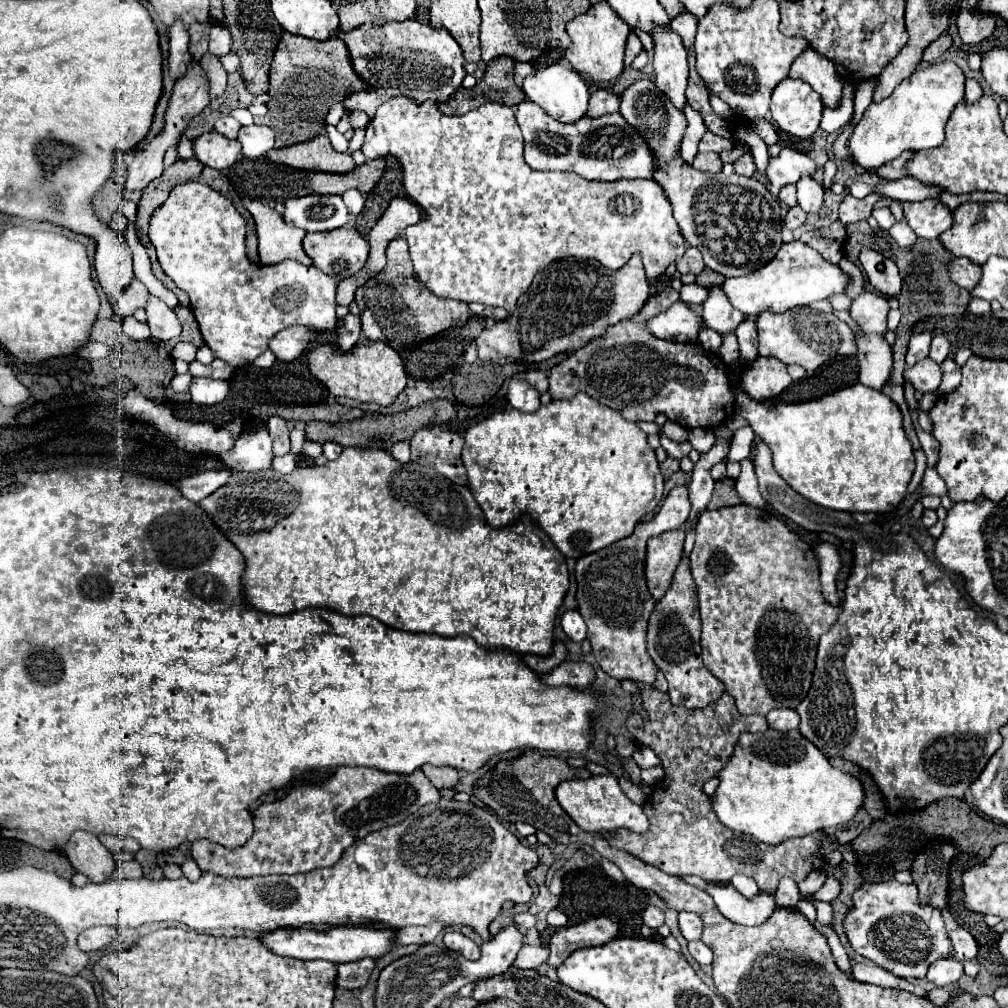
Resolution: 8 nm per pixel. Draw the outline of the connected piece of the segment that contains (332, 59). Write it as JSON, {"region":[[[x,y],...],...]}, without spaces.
{"region":[[[284,32],[270,68],[268,114],[262,116],[260,122],[276,132],[276,148],[306,142],[324,134],[322,120],[336,102],[348,98],[352,92],[362,92],[364,88],[368,88],[368,84],[364,86],[364,80],[356,76],[348,48],[340,38],[334,36],[324,42],[314,42]]]}

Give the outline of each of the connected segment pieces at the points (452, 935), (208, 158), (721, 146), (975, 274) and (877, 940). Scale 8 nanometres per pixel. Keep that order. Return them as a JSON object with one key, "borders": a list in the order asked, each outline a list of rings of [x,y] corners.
{"borders":[[[[446,932],[444,934],[444,946],[448,950],[454,950],[454,952],[466,956],[468,960],[478,960],[480,958],[480,946],[474,944],[470,938],[466,938],[460,932]]],[[[214,130],[200,134],[198,138],[192,140],[192,144],[194,144],[194,158],[216,170],[230,168],[240,156],[240,142],[228,140]]],[[[706,132],[698,144],[700,152],[724,152],[724,150],[732,150],[732,142],[724,140],[712,132]]],[[[952,258],[952,262],[948,264],[948,272],[950,272],[950,278],[966,290],[972,290],[982,276],[982,268],[972,264],[966,258]]],[[[886,880],[878,884],[862,884],[852,896],[852,908],[844,916],[844,932],[848,936],[850,946],[856,954],[868,958],[880,968],[900,976],[900,978],[926,978],[928,966],[934,960],[952,956],[952,944],[948,940],[942,912],[934,906],[920,904],[916,884],[900,884],[896,880]]]]}

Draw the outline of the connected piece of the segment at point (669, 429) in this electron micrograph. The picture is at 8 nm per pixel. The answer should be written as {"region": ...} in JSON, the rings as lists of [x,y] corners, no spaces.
{"region":[[[666,422],[664,424],[664,434],[668,434],[668,438],[670,440],[674,440],[674,442],[684,442],[686,438],[688,438],[688,430],[686,428],[680,428],[680,424],[676,424],[676,422]]]}

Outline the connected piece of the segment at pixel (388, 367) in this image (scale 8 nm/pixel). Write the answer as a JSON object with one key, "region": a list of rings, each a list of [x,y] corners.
{"region":[[[370,340],[358,342],[356,348],[352,348],[350,352],[344,352],[344,354],[336,346],[316,346],[308,354],[308,368],[334,396],[354,398],[358,402],[376,402],[380,406],[392,406],[396,396],[406,388],[406,378],[408,378],[400,354],[396,350],[392,350],[388,344],[384,344],[384,342],[370,342]]]}

